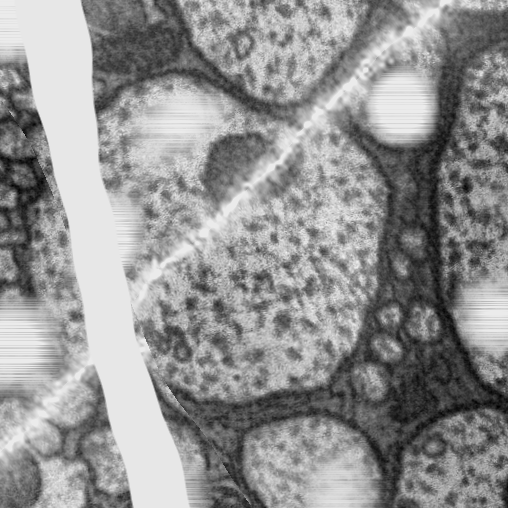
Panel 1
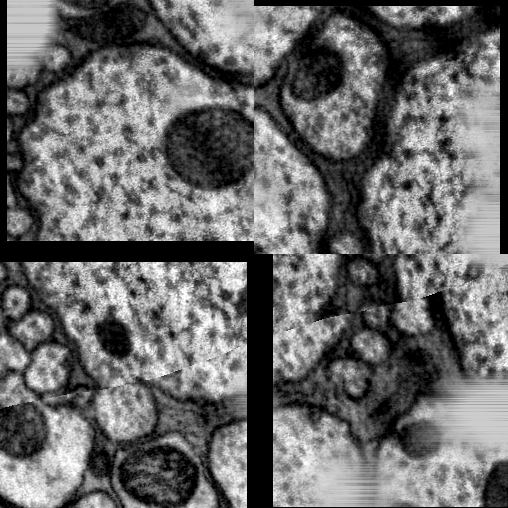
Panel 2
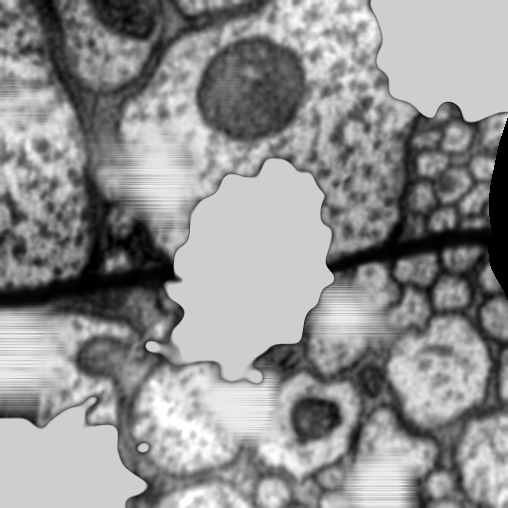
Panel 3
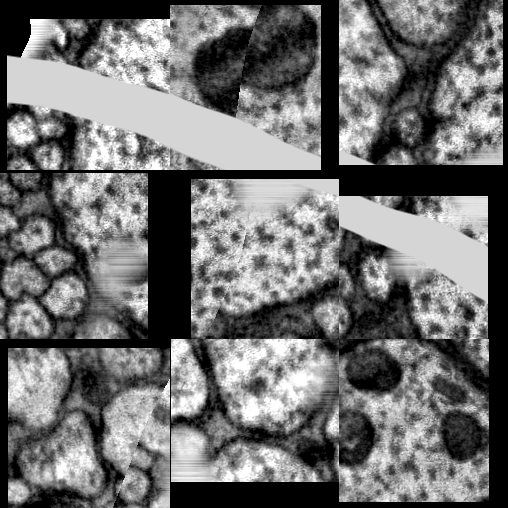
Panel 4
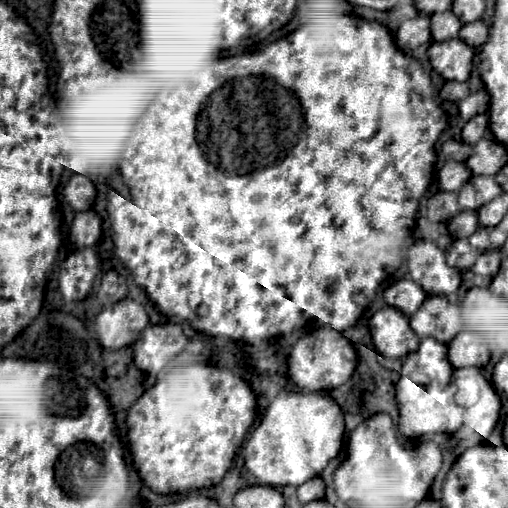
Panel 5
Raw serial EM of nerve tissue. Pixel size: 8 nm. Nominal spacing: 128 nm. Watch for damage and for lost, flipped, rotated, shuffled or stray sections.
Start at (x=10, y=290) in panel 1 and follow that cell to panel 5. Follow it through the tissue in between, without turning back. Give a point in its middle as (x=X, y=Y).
(x=443, y=206)

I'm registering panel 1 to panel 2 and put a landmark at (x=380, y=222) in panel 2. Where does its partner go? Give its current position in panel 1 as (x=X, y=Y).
(x=447, y=204)

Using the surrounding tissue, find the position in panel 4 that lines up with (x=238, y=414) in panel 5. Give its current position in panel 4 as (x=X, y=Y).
(x=221, y=342)

